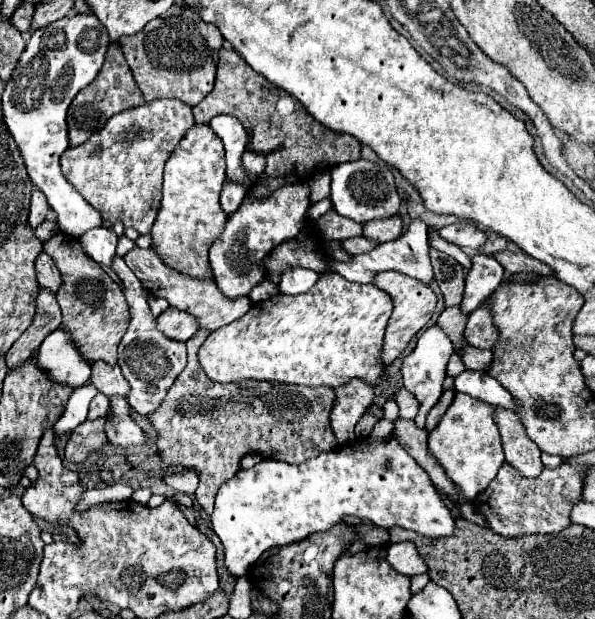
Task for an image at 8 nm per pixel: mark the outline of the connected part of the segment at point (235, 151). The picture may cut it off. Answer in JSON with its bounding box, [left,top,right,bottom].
[210,115,252,181]

